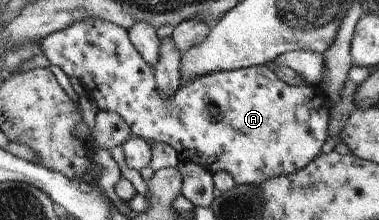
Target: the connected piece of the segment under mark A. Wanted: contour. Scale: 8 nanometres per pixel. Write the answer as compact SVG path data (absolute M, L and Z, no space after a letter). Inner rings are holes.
M88 16L47 35L39 46L52 65L79 79L87 91L86 95L97 103L100 110L121 115L134 136L148 142L150 139L166 142L176 150L180 160L200 164L211 174L227 171L237 184L262 184L302 169L320 155L321 147L329 137L330 107L323 93L312 86L285 82L264 65L218 70L182 80L178 89L165 98L159 92L156 68L132 45L127 30L114 22Z

